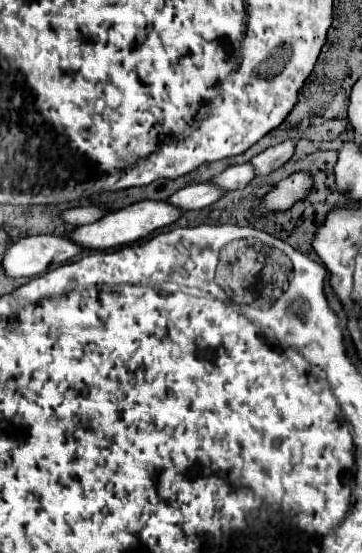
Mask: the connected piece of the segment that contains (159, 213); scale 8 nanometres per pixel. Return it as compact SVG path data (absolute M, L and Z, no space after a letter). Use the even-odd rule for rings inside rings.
M142 200L142 202L136 202L132 206L126 206L122 210L116 210L116 212L110 212L106 214L102 220L94 222L94 224L86 224L86 226L78 226L76 230L72 230L68 234L68 238L72 238L74 242L82 244L84 248L90 248L90 250L110 250L110 248L120 248L120 246L126 246L126 244L132 244L136 240L142 240L142 238L148 238L150 234L166 228L166 226L172 226L176 220L182 218L186 210L182 208L176 208L172 206L170 202L160 202L160 200Z

